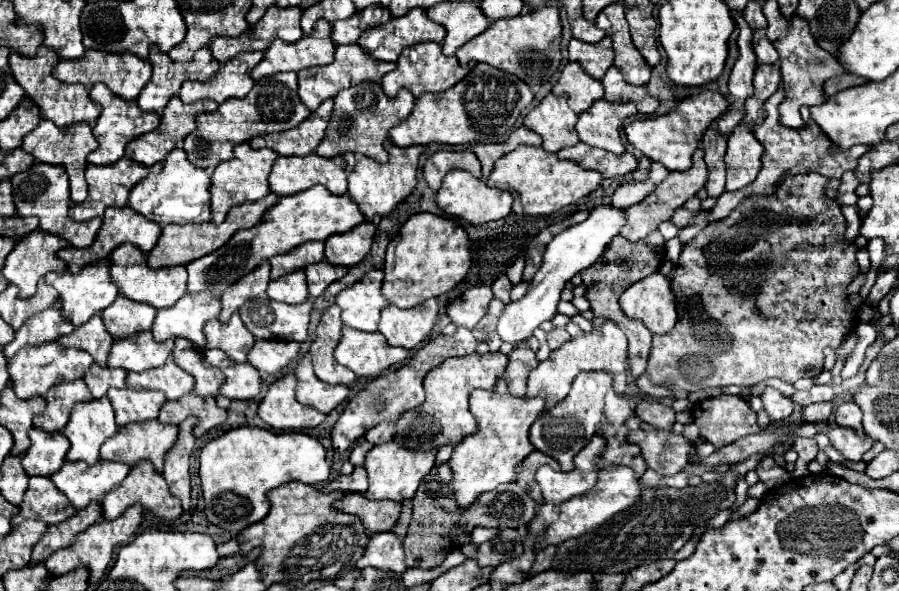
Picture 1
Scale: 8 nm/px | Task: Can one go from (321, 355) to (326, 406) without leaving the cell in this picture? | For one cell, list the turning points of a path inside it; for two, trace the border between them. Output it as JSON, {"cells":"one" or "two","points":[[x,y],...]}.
{"cells":"two","points":[[309,353],[312,357],[314,372],[316,373],[316,376],[320,380],[322,380],[322,382],[331,385],[349,386],[352,388]]}

